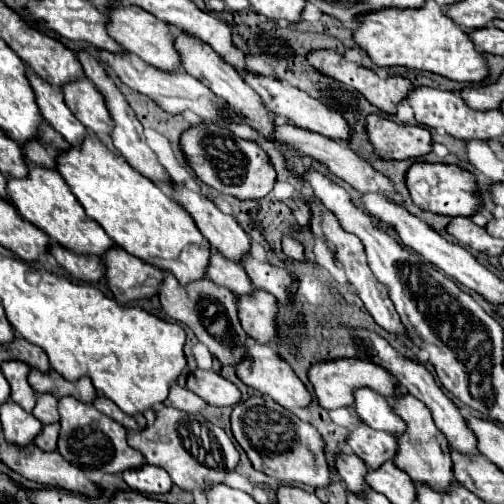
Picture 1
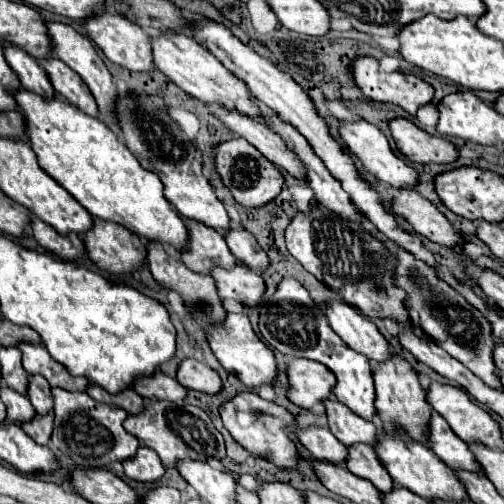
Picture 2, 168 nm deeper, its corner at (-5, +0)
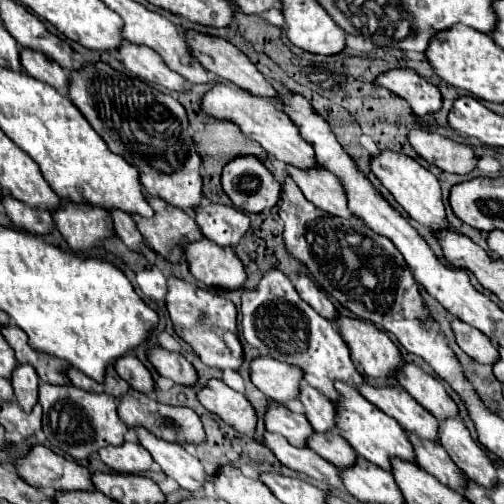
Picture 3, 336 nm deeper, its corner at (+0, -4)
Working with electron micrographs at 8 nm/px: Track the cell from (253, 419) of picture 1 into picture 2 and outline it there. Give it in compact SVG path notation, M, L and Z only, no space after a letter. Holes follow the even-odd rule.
M242 392L220 408L220 416L224 428L250 454L262 456L282 470L294 470L298 466L298 448L292 436L288 434L288 426L294 426L294 414L290 414L286 408L270 400L264 400L254 392Z

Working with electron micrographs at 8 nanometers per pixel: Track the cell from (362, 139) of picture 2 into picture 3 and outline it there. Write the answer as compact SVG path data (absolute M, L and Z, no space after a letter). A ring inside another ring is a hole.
M381 152L381 156L371 160L371 170L381 180L381 184L395 196L395 200L409 212L409 216L413 220L417 220L421 226L431 228L433 232L451 230L451 224L445 214L443 198L441 198L439 180L429 170L425 170L419 162L415 162L413 158L409 158L405 154Z

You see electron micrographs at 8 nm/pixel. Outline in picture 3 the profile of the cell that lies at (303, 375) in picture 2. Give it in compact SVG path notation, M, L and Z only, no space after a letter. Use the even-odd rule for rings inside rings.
M269 356L253 358L249 374L251 382L277 404L297 398L297 388L303 380L303 372L297 366L273 360Z

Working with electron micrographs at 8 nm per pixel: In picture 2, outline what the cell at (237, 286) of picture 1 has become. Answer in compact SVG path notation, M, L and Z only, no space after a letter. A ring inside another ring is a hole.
M186 220L186 226L190 228L190 252L182 254L182 262L194 270L194 272L212 272L214 268L226 268L232 270L238 266L238 260L230 252L224 236L220 232L214 232L212 228L206 228L204 224L194 224L192 220Z

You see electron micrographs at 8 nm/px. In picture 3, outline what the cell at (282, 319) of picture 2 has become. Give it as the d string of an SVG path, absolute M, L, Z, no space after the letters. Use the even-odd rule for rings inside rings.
M269 268L255 288L241 294L241 332L249 344L267 352L267 356L293 364L303 370L305 380L325 394L329 400L337 400L333 382L361 384L361 374L355 370L349 348L341 340L335 326L319 316L293 288L293 282L277 268Z

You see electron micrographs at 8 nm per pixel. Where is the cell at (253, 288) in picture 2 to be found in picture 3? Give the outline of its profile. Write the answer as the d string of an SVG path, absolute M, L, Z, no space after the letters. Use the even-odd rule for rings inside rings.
M201 238L185 244L183 250L191 274L203 284L213 284L225 290L243 286L247 276L233 248L223 248L213 240Z

